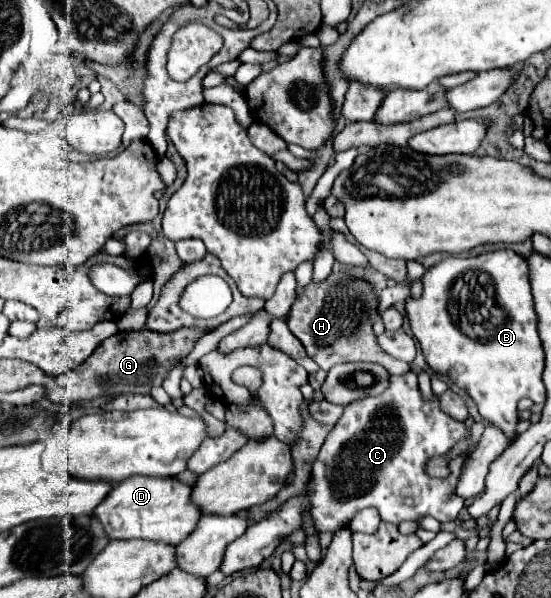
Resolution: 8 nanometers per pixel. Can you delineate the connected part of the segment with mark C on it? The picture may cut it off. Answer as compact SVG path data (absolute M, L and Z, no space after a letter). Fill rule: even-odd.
M410 370L402 376L390 376L388 382L390 384L382 394L354 400L344 408L342 418L328 434L318 458L314 460L304 492L286 500L280 508L252 524L244 536L230 544L220 568L224 576L232 576L234 572L248 568L260 568L284 538L294 530L304 528L304 512L314 520L314 530L318 534L334 534L342 526L348 526L354 514L364 508L376 508L380 518L390 524L400 524L402 520L418 522L424 516L432 516L440 522L456 520L458 512L464 508L464 498L454 496L454 488L458 486L468 454L460 454L450 462L452 474L444 480L434 478L434 482L430 482L424 466L432 456L442 456L460 440L468 440L470 428L448 416L440 408L438 396L424 398L420 394L416 372Z

